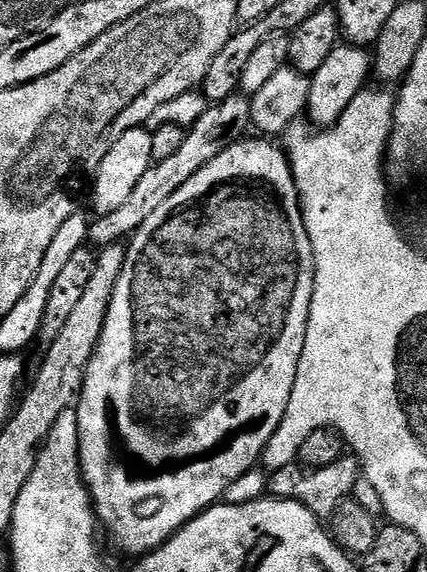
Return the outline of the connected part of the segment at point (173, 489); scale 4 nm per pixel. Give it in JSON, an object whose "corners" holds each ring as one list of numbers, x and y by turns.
{"corners":[[238,139,234,141,222,153,215,155,215,159,211,159,211,163,207,163,207,167,195,171,195,175,191,175,191,179,187,179,187,183,183,183,183,187,179,187,179,191,175,191,175,195,171,195,171,199,167,199,167,203,163,203,158,207,147,218,147,223,143,223,143,227,139,227,136,233,133,234,125,251,125,262,123,263,123,269,119,271,119,279,115,283,115,289,111,295,109,310,105,315,105,322,101,327,101,337,98,338,97,345,93,348,93,357,90,358,89,365,85,368,85,377,81,382,79,396,75,401,77,460,79,462,80,476,88,492,89,500,95,510,95,516,98,522,103,526,104,532,105,529,109,532,110,539,125,553,144,555,153,552,160,545,170,541,188,521,195,519,202,511,211,508,212,505,218,504,224,498,227,487,231,487,231,483,235,483,235,479,247,475,247,471,254,468,260,462,261,453,267,447,271,435,275,435,279,423,283,423,283,415,287,411,287,403,291,399,291,391,295,387,295,375,299,371,299,363,303,355,305,332,307,331,307,323,309,322,309,308,311,307,311,299,313,298,313,258,307,252,306,242,302,240,299,233,299,238,297,238,297,233,293,230,293,225,289,222,288,215,281,210,281,205,277,202,276,195,269,190,273,185,273,181,277,181,277,185,281,189,289,188,290,190,294,186,291,166,284,148,277,146,276,149,269,142,272,140,269,139,257,139,261,141,245,140]]}

